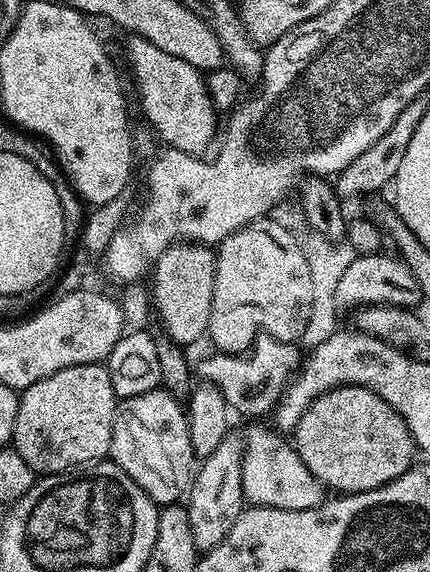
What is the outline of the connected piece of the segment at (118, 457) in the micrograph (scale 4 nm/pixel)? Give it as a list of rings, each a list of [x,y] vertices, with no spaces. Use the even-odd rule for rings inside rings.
[[[162,387],[149,390],[145,394],[122,397],[115,405],[109,460],[121,470],[125,470],[125,474],[129,474],[129,478],[133,478],[133,482],[137,482],[141,490],[145,490],[145,494],[155,505],[162,506],[182,501],[190,489],[193,469],[197,464],[184,405]]]

